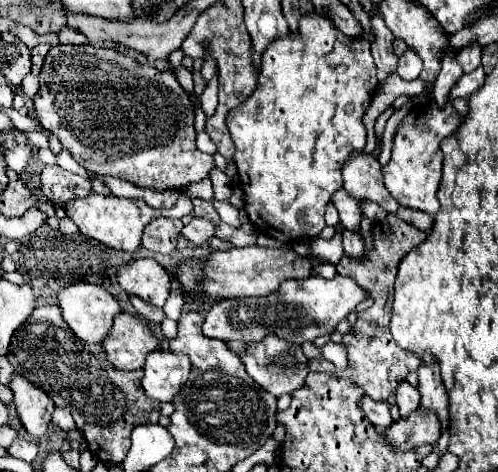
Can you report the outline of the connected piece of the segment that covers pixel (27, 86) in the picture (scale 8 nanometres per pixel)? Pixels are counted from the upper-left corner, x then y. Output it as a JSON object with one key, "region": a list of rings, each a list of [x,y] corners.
{"region":[[[28,74],[24,80],[22,80],[22,84],[20,84],[20,90],[26,94],[26,96],[34,96],[36,92],[38,92],[38,76],[34,76],[34,74]]]}

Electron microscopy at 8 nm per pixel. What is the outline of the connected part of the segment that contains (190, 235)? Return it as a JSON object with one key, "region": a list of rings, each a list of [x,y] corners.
{"region":[[[194,218],[188,226],[182,228],[180,236],[184,236],[186,240],[190,240],[194,244],[206,244],[206,240],[210,236],[214,236],[214,224],[204,218]]]}

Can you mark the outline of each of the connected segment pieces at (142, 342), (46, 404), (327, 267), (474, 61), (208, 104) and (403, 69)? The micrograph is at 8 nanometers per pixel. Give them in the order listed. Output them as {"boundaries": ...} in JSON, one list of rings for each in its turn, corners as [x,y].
{"boundaries":[[[[122,312],[116,316],[112,334],[108,334],[102,346],[116,368],[138,370],[144,366],[146,354],[160,350],[160,340],[142,318]]],[[[14,374],[10,390],[14,392],[14,404],[24,428],[32,436],[44,436],[54,412],[52,398],[22,374]]],[[[312,255],[308,257],[312,266],[314,266],[314,272],[316,272],[318,276],[322,276],[322,278],[334,278],[334,276],[336,276],[336,268],[334,268],[332,264],[328,264],[328,262],[318,262],[318,260],[314,260]]],[[[470,44],[468,48],[460,50],[456,58],[458,58],[458,64],[462,66],[464,72],[472,72],[472,70],[476,70],[480,66],[480,54],[482,54],[482,46]]],[[[218,74],[208,82],[206,90],[202,92],[200,96],[200,104],[202,104],[202,110],[206,114],[206,118],[210,118],[216,110],[216,104],[218,104],[218,98],[216,98],[216,90],[218,90]]],[[[408,48],[400,60],[398,60],[398,70],[396,74],[402,78],[402,80],[416,80],[422,72],[422,60],[420,56],[414,52],[414,48]]]]}

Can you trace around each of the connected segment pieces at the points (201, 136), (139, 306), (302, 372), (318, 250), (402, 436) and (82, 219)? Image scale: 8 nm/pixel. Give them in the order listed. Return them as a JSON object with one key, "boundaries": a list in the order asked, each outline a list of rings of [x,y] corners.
{"boundaries":[[[[204,130],[196,136],[196,147],[198,150],[210,155],[214,155],[217,152],[215,144]]],[[[130,296],[130,302],[132,302],[132,306],[136,308],[136,312],[138,312],[140,316],[144,316],[146,320],[150,320],[150,322],[154,322],[154,324],[160,324],[160,322],[162,322],[162,318],[164,318],[162,308],[154,306],[154,304],[148,304],[148,302],[140,300],[138,296]]],[[[266,336],[262,342],[250,342],[246,352],[240,354],[248,376],[252,376],[266,392],[274,396],[292,394],[296,388],[300,388],[308,376],[308,358],[302,352],[302,346],[296,346],[288,340],[280,340],[276,336]]],[[[340,222],[337,224],[338,232],[334,238],[326,240],[320,237],[313,238],[310,241],[310,253],[324,261],[329,261],[334,264],[342,258],[344,249],[342,246],[342,230]]],[[[414,410],[410,416],[400,418],[388,428],[386,440],[396,448],[410,450],[420,444],[436,444],[440,438],[440,420],[430,410]]],[[[92,192],[90,196],[86,198],[74,198],[70,202],[66,202],[64,210],[66,210],[66,216],[74,220],[74,224],[80,228],[80,232],[88,238],[94,238],[102,244],[108,244],[112,248],[118,248],[118,250],[124,250],[124,252],[134,252],[138,246],[140,246],[140,236],[142,236],[142,230],[144,226],[152,220],[152,218],[165,217],[165,218],[177,218],[181,219],[183,216],[190,214],[193,210],[193,204],[190,198],[184,197],[186,195],[181,194],[177,201],[177,211],[156,211],[152,210],[144,200],[140,198],[118,198],[118,196],[104,196],[104,194],[96,194]]]]}

